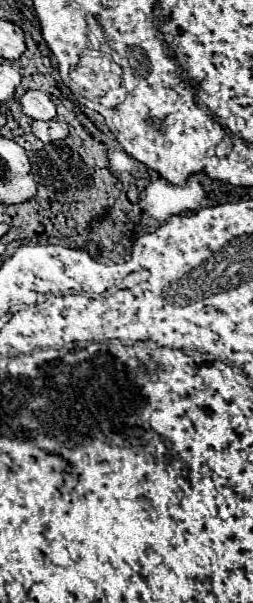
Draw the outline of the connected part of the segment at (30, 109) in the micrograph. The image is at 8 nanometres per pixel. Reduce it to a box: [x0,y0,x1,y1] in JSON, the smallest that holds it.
[21,91,55,121]

